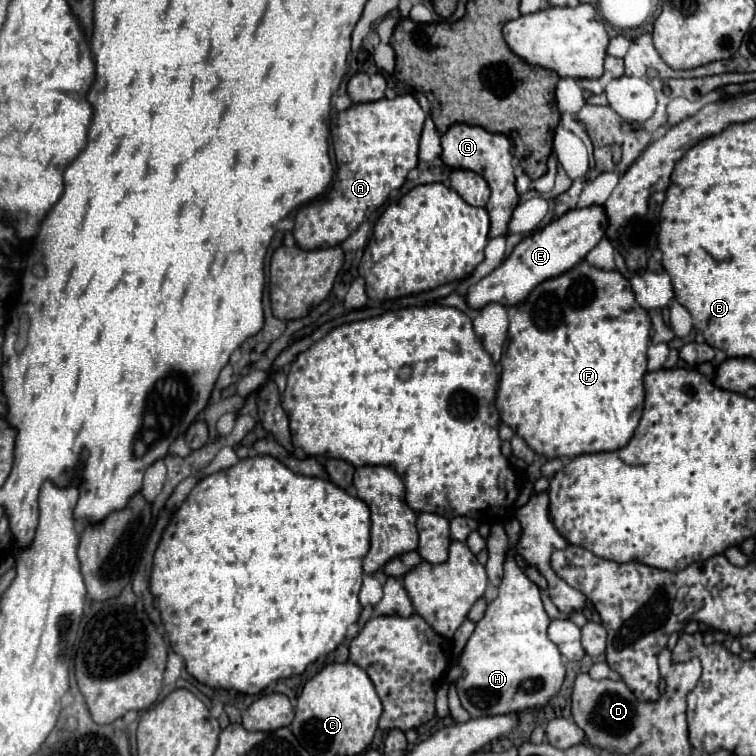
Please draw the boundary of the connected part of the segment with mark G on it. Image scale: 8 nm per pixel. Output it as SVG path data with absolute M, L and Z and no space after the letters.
M454 124L442 136L442 148L444 148L442 160L450 168L466 168L466 170L472 170L472 172L484 176L484 180L488 182L488 186L492 190L492 196L486 204L486 210L490 214L490 238L506 236L508 222L520 200L520 196L514 188L514 166L512 166L512 154L510 154L510 140L504 134L492 134L480 126Z

